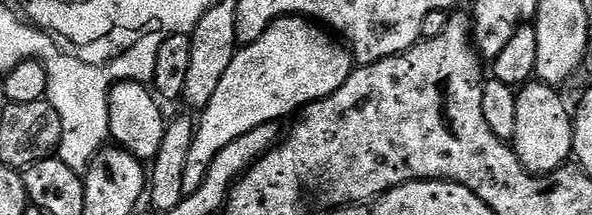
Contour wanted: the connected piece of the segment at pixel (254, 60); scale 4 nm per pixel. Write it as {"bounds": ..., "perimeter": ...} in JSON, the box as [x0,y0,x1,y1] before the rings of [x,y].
{"bounds":[184,17,355,196],"perimeter":[[[305,17],[278,19],[266,28],[259,39],[239,46],[232,57],[232,65],[228,65],[224,81],[220,81],[212,101],[208,101],[208,105],[201,108],[202,120],[197,120],[192,149],[188,149],[188,165],[184,165],[184,196],[196,193],[196,189],[200,189],[202,180],[206,178],[206,170],[212,165],[216,153],[224,149],[224,145],[232,145],[236,137],[244,137],[244,133],[260,125],[278,123],[285,115],[293,116],[310,104],[327,99],[332,93],[336,93],[336,89],[340,89],[340,85],[344,85],[344,81],[348,81],[355,66],[351,52],[329,30]]]}

